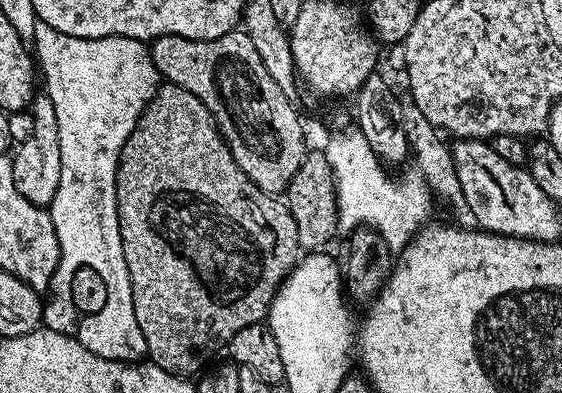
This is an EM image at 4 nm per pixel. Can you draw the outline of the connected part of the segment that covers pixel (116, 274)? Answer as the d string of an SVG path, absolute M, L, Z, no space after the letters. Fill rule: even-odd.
M40 20L35 24L31 46L40 73L41 70L45 73L44 93L55 104L61 180L65 183L57 189L53 201L47 207L60 248L59 264L52 276L55 280L55 294L59 278L65 278L65 270L71 270L75 262L85 266L85 260L89 260L89 266L97 269L107 287L107 299L100 312L80 317L75 337L88 351L103 356L104 359L130 364L142 361L146 357L146 340L135 319L130 272L127 270L126 256L123 255L122 237L119 236L117 188L113 183L117 180L117 165L123 144L145 111L145 103L157 95L157 65L153 62L150 47L140 38L76 38L67 36Z

